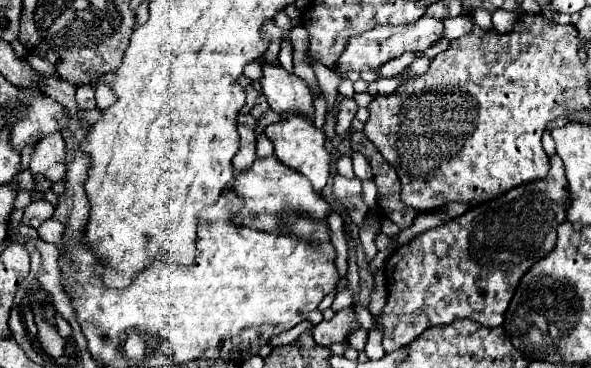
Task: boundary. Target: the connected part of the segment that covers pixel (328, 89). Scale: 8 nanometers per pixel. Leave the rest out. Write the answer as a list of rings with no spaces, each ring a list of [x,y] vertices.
[[[308,58],[310,59],[311,67],[315,72],[319,90],[321,90],[321,94],[325,96],[325,100],[327,100],[327,104],[329,104],[329,106],[331,106],[331,98],[335,98],[335,96],[337,96],[337,88],[339,88],[339,84],[341,84],[341,80],[349,78],[351,82],[355,82],[355,80],[359,80],[359,78],[361,78],[361,76],[359,76],[359,72],[335,74],[333,70],[323,66],[323,64],[313,60],[313,58]]]

